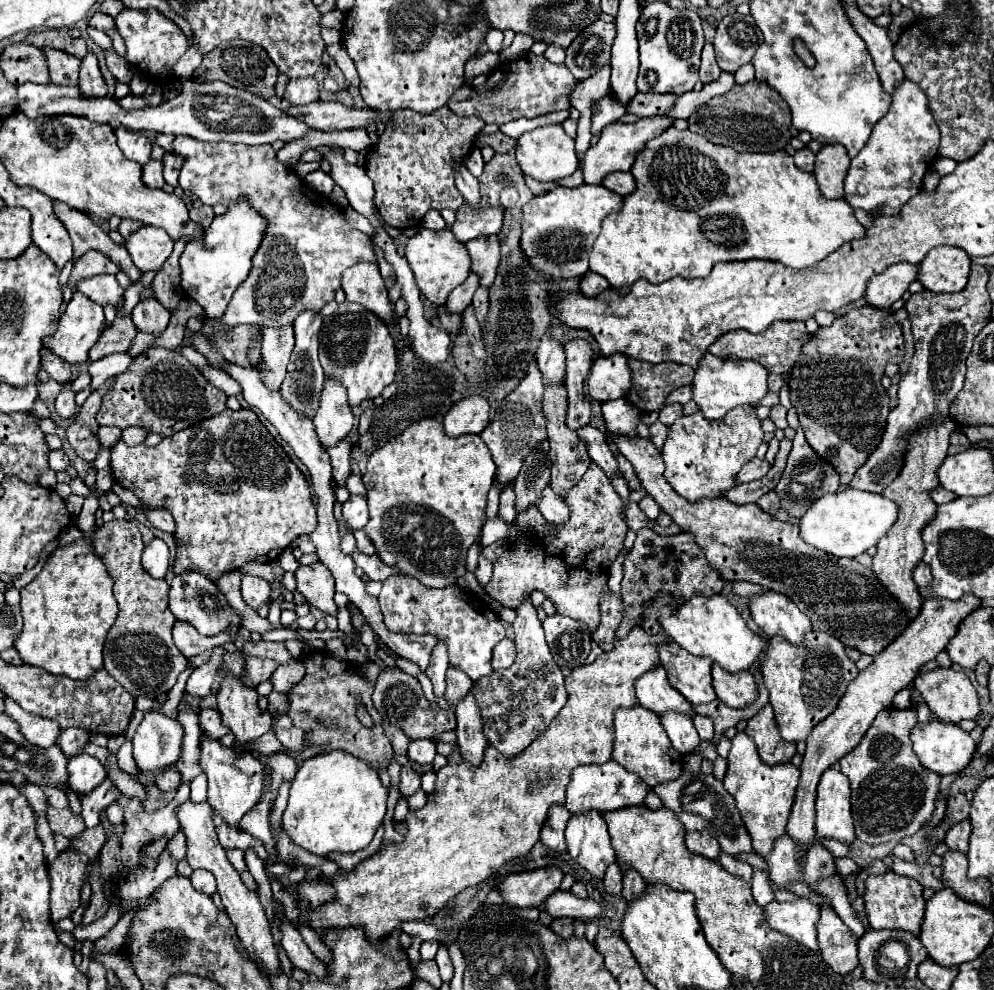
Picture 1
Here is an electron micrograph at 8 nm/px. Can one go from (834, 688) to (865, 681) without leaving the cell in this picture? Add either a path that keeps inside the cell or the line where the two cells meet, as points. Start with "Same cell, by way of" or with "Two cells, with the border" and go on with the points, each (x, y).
Two cells, with the border (805, 741), (812, 733), (812, 730), (824, 718), (827, 718), (834, 712), (848, 684), (851, 684), (852, 680), (856, 679), (859, 671)

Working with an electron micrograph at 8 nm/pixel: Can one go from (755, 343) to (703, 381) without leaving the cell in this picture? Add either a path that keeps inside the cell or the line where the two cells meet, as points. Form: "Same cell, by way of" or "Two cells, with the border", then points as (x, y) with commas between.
Two cells, with the border (708, 351), (714, 354), (714, 356), (721, 357), (721, 359), (732, 357), (739, 358), (740, 360), (755, 360), (763, 364), (769, 373)

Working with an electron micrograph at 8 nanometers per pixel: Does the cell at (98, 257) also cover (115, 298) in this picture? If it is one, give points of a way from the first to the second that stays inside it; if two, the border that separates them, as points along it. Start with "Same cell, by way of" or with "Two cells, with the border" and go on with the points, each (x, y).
Two cells, with the border (77, 291), (78, 284), (82, 280), (93, 278), (94, 276), (99, 276), (102, 274), (116, 275)

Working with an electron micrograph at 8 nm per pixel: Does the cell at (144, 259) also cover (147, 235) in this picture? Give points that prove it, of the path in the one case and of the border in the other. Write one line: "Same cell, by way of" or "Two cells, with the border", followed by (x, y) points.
Same cell, by way of (148, 247)

